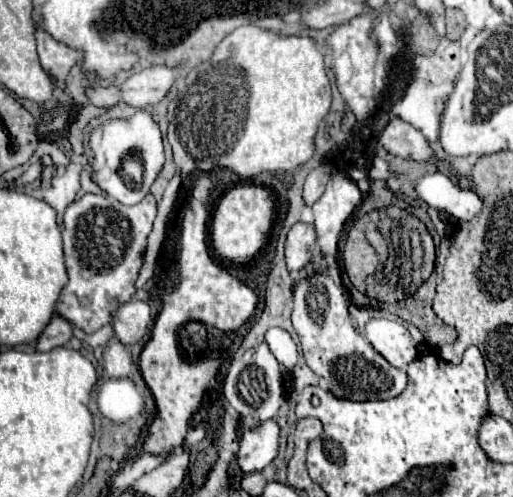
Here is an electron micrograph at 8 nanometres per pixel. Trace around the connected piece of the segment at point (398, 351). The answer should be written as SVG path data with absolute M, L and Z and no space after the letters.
M371 319L365 325L365 335L373 349L397 369L405 369L409 363L413 363L413 359L417 359L417 349L409 331L397 321Z

